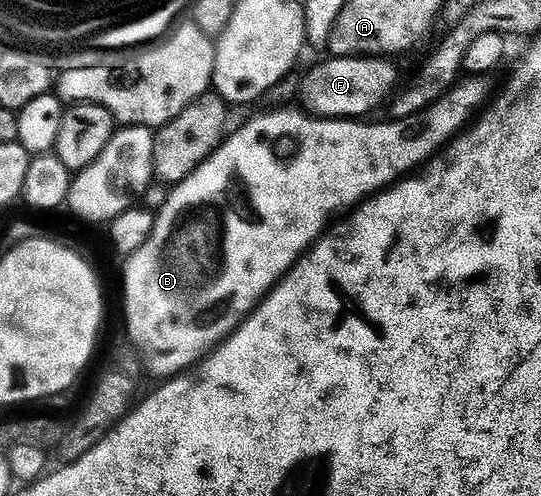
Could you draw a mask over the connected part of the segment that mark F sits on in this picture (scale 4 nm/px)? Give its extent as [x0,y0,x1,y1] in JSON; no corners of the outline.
[302,55,398,120]

